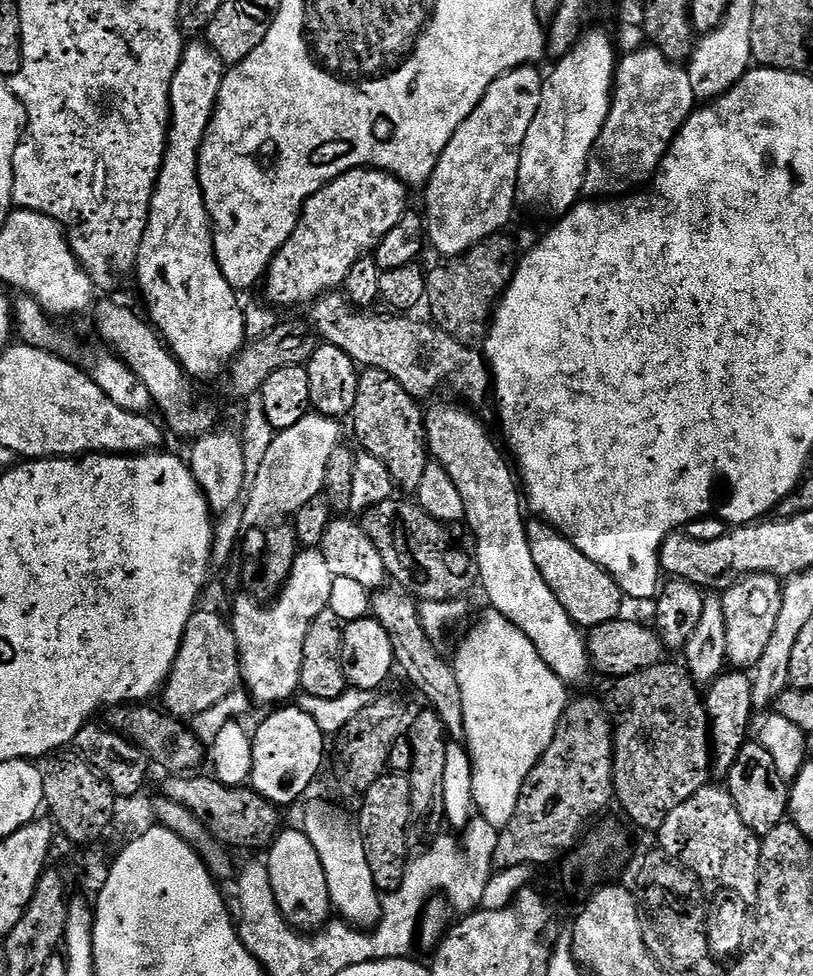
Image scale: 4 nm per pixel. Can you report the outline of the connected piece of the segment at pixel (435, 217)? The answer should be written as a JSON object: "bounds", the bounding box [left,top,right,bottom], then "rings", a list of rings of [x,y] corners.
{"bounds":[422,66,545,258],"rings":[[[536,66],[515,68],[498,77],[486,90],[486,94],[478,102],[478,106],[458,126],[454,138],[442,150],[438,162],[434,166],[434,174],[429,178],[424,192],[424,208],[422,215],[426,225],[426,240],[441,252],[441,257],[451,258],[468,252],[478,242],[488,236],[505,231],[508,219],[512,216],[512,207],[517,207],[516,179],[522,154],[522,142],[526,142],[526,130],[530,130],[530,122],[534,122],[534,114],[538,114],[538,106],[542,98],[545,77],[540,76]]]}

